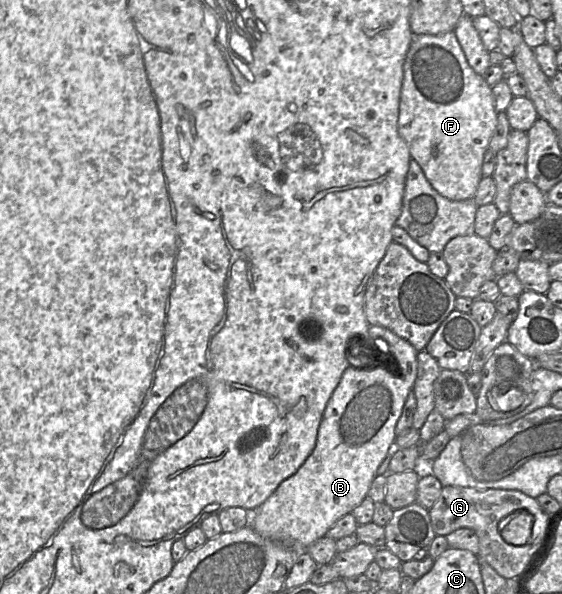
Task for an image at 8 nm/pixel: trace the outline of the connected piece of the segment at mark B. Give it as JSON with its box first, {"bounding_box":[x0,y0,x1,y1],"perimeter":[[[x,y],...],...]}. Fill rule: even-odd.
{"bounding_box":[250,325,418,551],"perimeter":[[[370,325],[367,331],[367,336],[364,337],[365,341],[358,342],[358,345],[362,348],[368,348],[369,353],[375,352],[376,357],[367,358],[362,356],[362,365],[359,366],[357,364],[357,355],[353,357],[354,349],[352,345],[352,365],[345,369],[340,379],[339,384],[335,388],[332,393],[327,405],[325,407],[322,420],[320,422],[317,439],[315,443],[315,447],[311,454],[307,457],[305,462],[301,465],[301,467],[290,477],[285,479],[283,482],[279,484],[277,489],[254,511],[250,513],[250,526],[256,533],[260,536],[280,542],[285,546],[291,547],[296,551],[307,551],[307,548],[313,544],[318,539],[324,537],[327,531],[343,516],[346,514],[352,513],[352,511],[358,507],[362,501],[367,497],[369,488],[375,476],[377,475],[377,470],[381,463],[384,461],[388,454],[388,450],[394,446],[394,442],[396,439],[396,424],[401,416],[401,412],[407,396],[411,391],[413,391],[415,379],[417,376],[417,353],[418,351],[413,347],[413,345],[407,341],[406,339],[398,336],[391,330],[381,327]]]}

